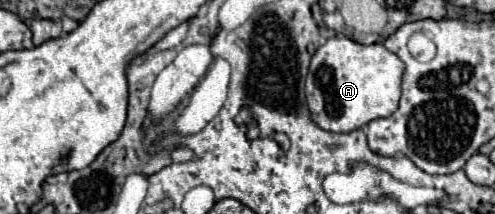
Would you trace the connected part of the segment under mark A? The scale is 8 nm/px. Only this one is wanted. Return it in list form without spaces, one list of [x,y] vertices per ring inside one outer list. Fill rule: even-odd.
[[[334,36],[322,44],[310,62],[306,76],[306,102],[310,118],[326,132],[352,132],[376,118],[398,110],[404,64],[384,44],[358,44],[346,36]]]

